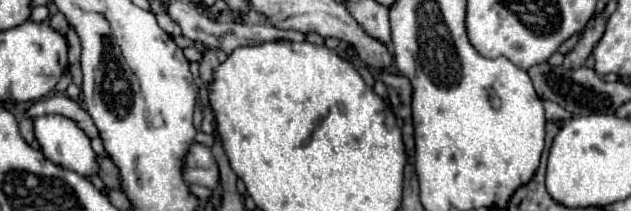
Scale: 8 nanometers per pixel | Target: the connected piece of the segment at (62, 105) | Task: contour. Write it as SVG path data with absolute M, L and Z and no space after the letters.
M53 94L53 96L41 98L29 110L25 110L25 114L33 116L33 118L35 116L45 116L45 114L59 114L59 116L65 116L65 118L73 120L87 136L91 136L91 138L97 136L97 128L95 128L91 116L87 114L87 110L79 102L71 100L65 94L61 94L61 96Z

